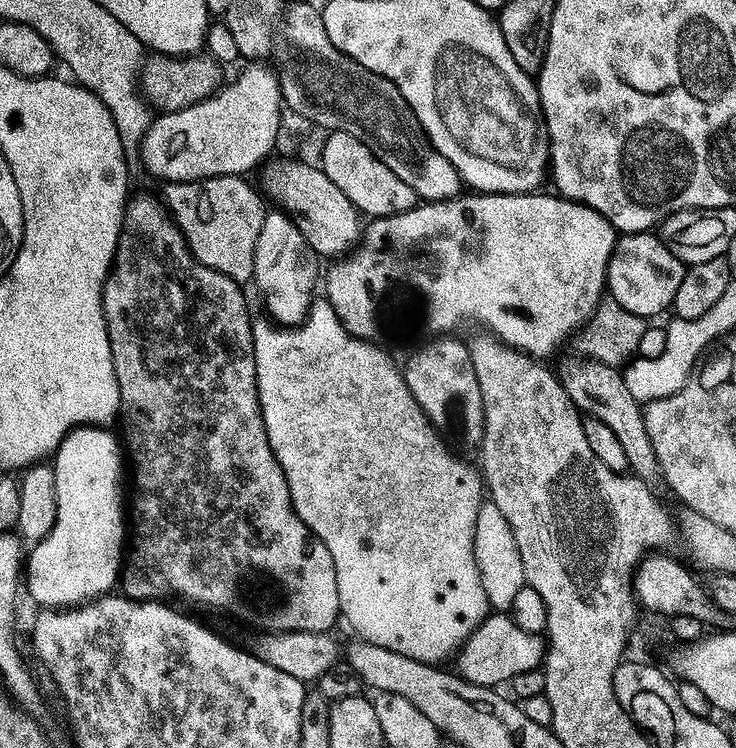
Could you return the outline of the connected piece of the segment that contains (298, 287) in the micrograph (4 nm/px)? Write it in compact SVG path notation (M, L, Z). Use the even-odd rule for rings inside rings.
M279 210L267 211L262 222L262 234L258 234L258 246L254 250L254 274L252 280L268 307L267 315L277 325L295 326L308 314L314 299L312 291L316 288L316 279L321 279L321 257L306 242L302 230L298 230L295 220Z

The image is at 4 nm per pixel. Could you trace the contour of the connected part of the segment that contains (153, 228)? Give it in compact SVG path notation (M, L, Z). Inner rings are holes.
M133 195L128 203L124 206L124 221L122 222L122 230L118 238L118 246L116 253L112 259L112 266L106 279L104 279L104 297L102 298L102 306L104 307L104 321L106 322L106 330L110 338L110 350L112 351L112 361L114 362L114 374L118 378L118 394L120 395L119 415L124 416L124 436L122 432L122 448L132 459L132 500L130 496L130 547L126 552L126 563L122 568L122 575L118 581L119 587L122 589L123 595L129 596L131 600L158 600L163 601L164 596L177 596L180 600L189 600L192 604L201 604L204 608L217 608L220 612L229 612L232 616L237 616L240 620L245 620L248 624L260 628L264 632L328 632L331 624L341 619L340 599L338 598L338 574L334 570L334 558L330 554L330 550L326 550L326 546L316 536L315 532L311 532L309 528L302 522L302 518L298 518L298 514L292 508L292 499L290 498L290 490L286 478L282 474L282 466L278 462L278 458L274 454L274 450L270 450L268 435L266 434L266 426L262 418L262 410L258 402L258 386L256 385L256 367L254 366L254 344L252 342L252 321L253 313L248 313L248 300L244 297L245 289L237 284L235 280L231 280L226 274L218 274L218 270L210 270L210 266L202 266L202 262L198 262L192 257L192 251L188 248L188 243L184 240L184 235L180 232L180 227L173 220L168 209L164 207L159 199L156 200L152 196L136 196Z

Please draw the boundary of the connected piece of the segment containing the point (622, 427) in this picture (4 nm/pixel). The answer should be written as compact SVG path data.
M573 354L573 356L559 357L560 368L558 375L560 385L576 405L581 413L598 419L610 429L614 430L615 437L625 450L625 458L631 475L637 476L642 481L653 482L661 479L658 458L654 454L654 446L650 446L650 436L646 434L644 410L639 400L626 390L626 382L621 369L611 368L602 362L587 356Z

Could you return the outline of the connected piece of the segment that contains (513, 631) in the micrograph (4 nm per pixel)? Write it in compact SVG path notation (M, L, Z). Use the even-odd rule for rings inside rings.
M493 611L485 616L455 653L454 668L463 680L496 688L507 685L518 674L526 674L526 670L539 669L544 663L545 651L546 640L543 635L522 630L508 612Z

